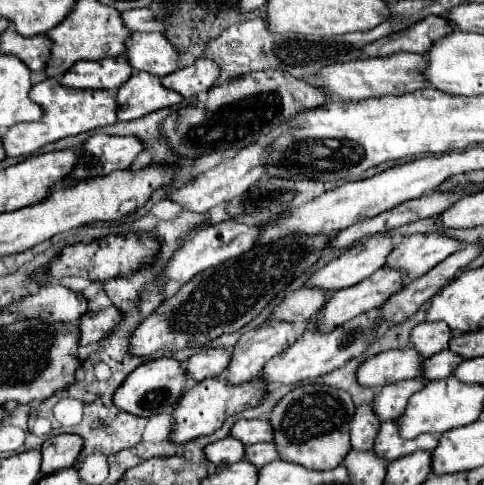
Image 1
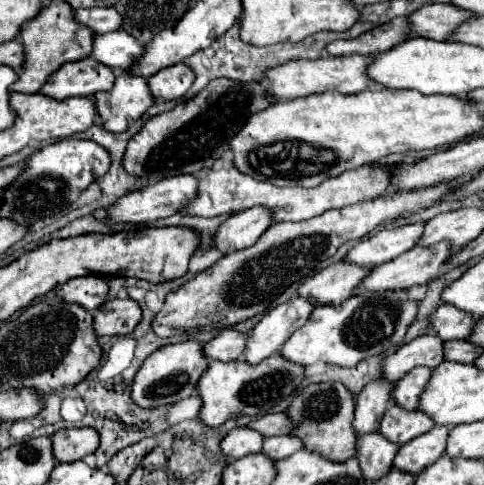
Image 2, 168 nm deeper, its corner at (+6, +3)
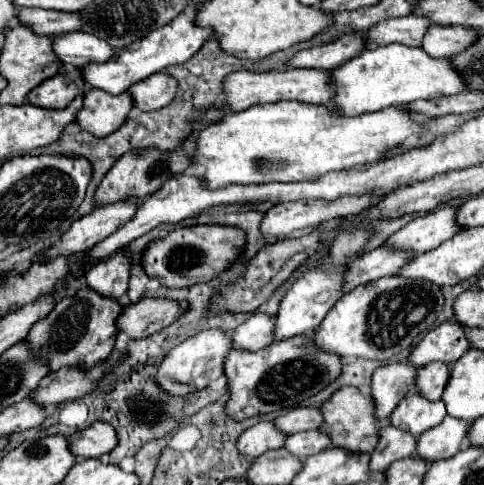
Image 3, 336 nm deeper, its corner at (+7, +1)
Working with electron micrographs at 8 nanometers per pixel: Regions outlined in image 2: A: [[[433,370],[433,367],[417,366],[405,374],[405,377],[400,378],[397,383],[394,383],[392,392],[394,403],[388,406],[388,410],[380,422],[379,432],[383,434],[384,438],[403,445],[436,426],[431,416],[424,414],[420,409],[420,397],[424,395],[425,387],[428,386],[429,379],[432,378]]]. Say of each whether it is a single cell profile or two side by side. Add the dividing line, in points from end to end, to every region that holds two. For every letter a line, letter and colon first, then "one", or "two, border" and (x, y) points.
A: two, border (394, 403), (397, 402), (410, 410), (419, 409)

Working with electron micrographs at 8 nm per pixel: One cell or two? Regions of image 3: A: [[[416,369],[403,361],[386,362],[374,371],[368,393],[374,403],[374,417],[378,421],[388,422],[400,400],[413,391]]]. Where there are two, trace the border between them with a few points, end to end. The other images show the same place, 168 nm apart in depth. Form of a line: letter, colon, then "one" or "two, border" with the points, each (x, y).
A: one

